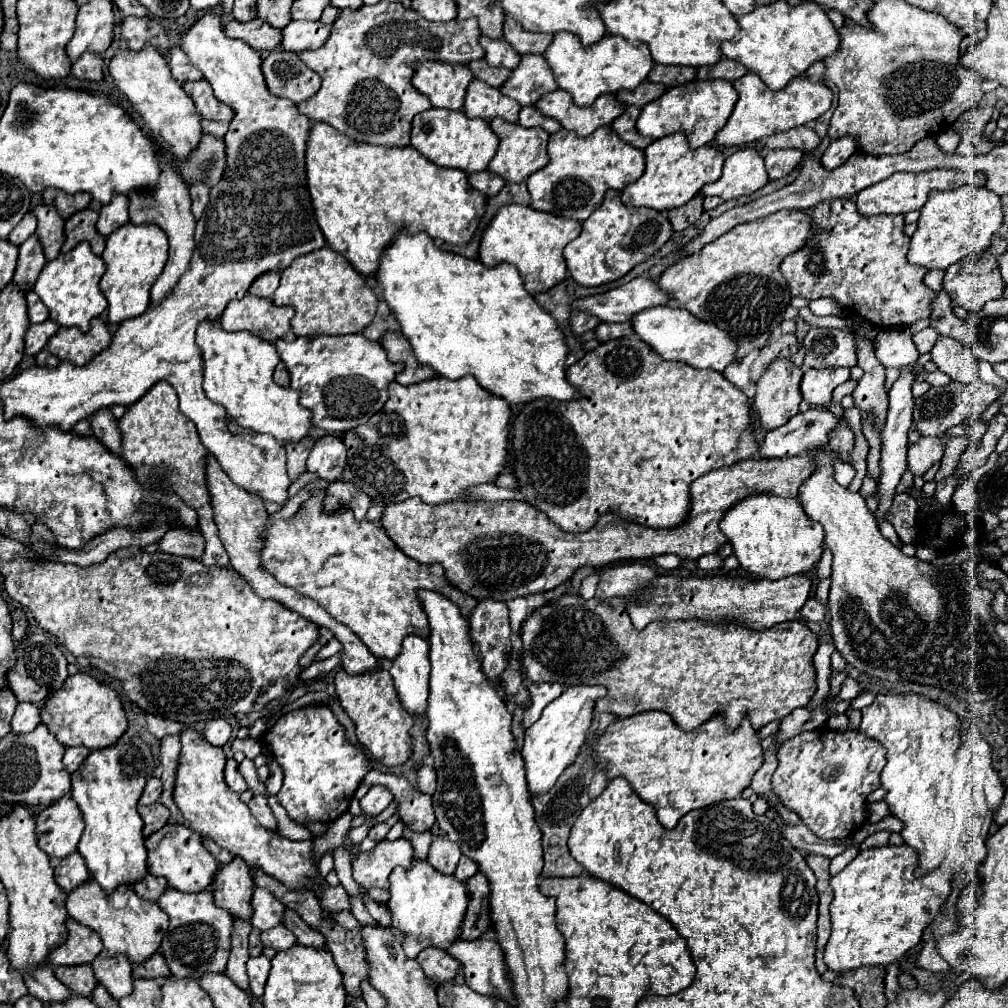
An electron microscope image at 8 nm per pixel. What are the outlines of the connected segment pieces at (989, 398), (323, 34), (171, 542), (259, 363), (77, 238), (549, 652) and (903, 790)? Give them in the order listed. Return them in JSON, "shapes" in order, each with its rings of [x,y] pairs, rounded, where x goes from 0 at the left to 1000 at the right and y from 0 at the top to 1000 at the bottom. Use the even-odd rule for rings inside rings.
{"shapes":[[[[968,377],[964,381],[942,379],[937,385],[923,385],[917,393],[907,395],[905,421],[915,433],[933,433],[948,421],[954,421],[958,417],[968,417],[990,395],[990,391],[992,391],[990,385],[986,385],[984,381],[978,381],[974,377]]],[[[288,22],[280,28],[280,42],[278,46],[286,52],[302,52],[312,50],[321,44],[327,34],[327,26],[317,22]]],[[[167,526],[159,536],[159,544],[167,550],[198,554],[202,550],[202,532],[198,528],[185,526]]],[[[202,317],[194,329],[194,343],[200,349],[204,393],[210,399],[220,401],[240,425],[270,431],[278,438],[296,438],[308,429],[310,411],[296,401],[298,389],[280,385],[270,377],[272,365],[278,359],[270,339],[248,329],[226,331],[216,319]]],[[[85,206],[75,210],[75,214],[69,214],[63,222],[63,244],[62,250],[67,250],[71,244],[75,244],[77,240],[87,240],[93,252],[101,252],[105,238],[95,230],[95,218],[97,218],[97,210]]],[[[558,589],[546,599],[532,603],[516,625],[518,643],[516,659],[526,677],[556,677],[569,679],[597,679],[603,688],[595,692],[589,706],[605,706],[613,712],[629,710],[639,704],[663,706],[679,724],[688,724],[706,708],[716,706],[722,722],[730,722],[738,708],[744,710],[748,722],[756,722],[766,714],[776,714],[788,702],[800,700],[810,687],[810,667],[806,651],[812,643],[812,631],[798,617],[776,617],[762,625],[744,625],[738,621],[708,621],[690,615],[647,617],[631,625],[623,607],[621,593],[607,595],[579,595],[575,589]]],[[[871,688],[867,696],[859,702],[855,702],[855,716],[853,726],[857,726],[861,732],[871,734],[881,744],[881,756],[875,764],[875,782],[881,784],[879,796],[883,802],[883,808],[893,812],[897,815],[895,831],[901,839],[911,843],[913,847],[913,859],[911,867],[919,867],[925,861],[933,859],[933,855],[938,851],[942,825],[946,821],[946,810],[940,800],[940,778],[942,778],[942,766],[946,762],[948,744],[952,740],[952,728],[954,718],[952,712],[938,702],[937,698],[919,692],[917,688]]]]}

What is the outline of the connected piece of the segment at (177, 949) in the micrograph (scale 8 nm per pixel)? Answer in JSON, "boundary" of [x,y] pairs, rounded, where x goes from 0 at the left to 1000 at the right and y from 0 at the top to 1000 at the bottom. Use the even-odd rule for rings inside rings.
{"boundary":[[[165,881],[157,899],[167,907],[169,919],[161,931],[159,944],[163,946],[167,960],[173,968],[190,968],[198,970],[198,964],[222,964],[228,944],[228,925],[230,925],[230,907],[212,897],[210,885],[179,885],[175,881]]]}

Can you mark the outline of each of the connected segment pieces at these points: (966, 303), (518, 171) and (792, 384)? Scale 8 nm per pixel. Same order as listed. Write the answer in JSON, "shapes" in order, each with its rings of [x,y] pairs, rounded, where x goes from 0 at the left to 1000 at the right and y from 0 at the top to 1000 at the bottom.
{"shapes":[[[[960,254],[944,262],[937,274],[937,288],[944,300],[962,310],[972,310],[980,298],[988,298],[996,290],[996,278],[988,264],[990,254]]],[[[490,117],[486,121],[486,127],[496,137],[496,143],[494,143],[492,155],[484,163],[484,171],[498,175],[502,181],[520,181],[524,179],[526,173],[530,173],[532,169],[544,163],[544,153],[542,153],[544,133],[538,127],[524,129],[524,127],[518,127],[516,123],[504,123],[502,119],[496,119],[496,117]]],[[[768,357],[750,381],[748,407],[758,427],[766,427],[792,411],[796,367],[784,357]]]]}

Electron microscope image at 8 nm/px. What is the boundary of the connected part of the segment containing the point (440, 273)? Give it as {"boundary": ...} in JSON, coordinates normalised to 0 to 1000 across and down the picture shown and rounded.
{"boundary":[[[395,230],[391,236],[377,252],[371,278],[379,286],[379,294],[417,361],[431,365],[433,371],[446,377],[468,371],[478,385],[504,397],[504,401],[522,401],[532,395],[567,397],[575,393],[562,377],[560,357],[563,345],[560,333],[548,313],[520,288],[510,262],[500,260],[484,266],[476,258],[435,246],[421,230]]]}

